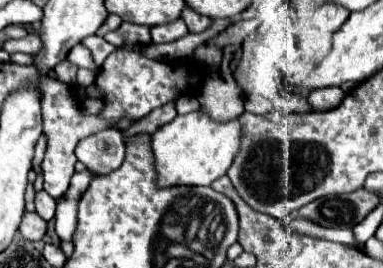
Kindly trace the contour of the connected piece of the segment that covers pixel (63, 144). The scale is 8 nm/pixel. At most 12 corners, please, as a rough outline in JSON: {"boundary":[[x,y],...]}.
{"boundary":[[39,81],[43,189],[61,197],[75,173],[77,143],[101,129],[81,115],[71,87]]}

